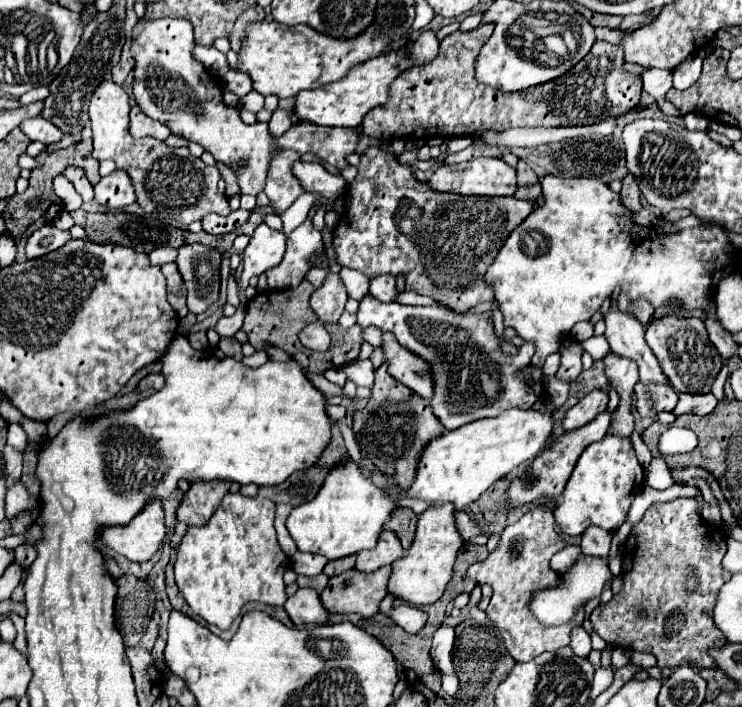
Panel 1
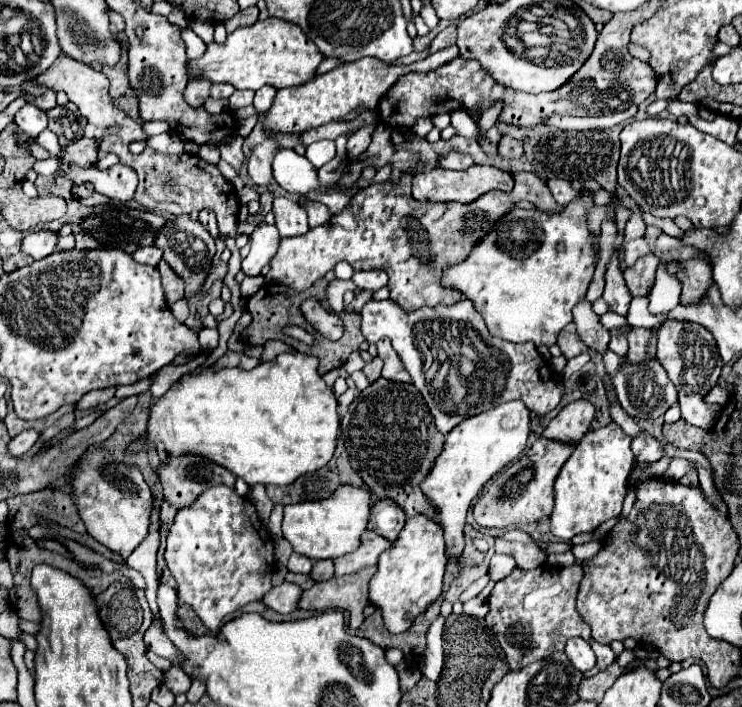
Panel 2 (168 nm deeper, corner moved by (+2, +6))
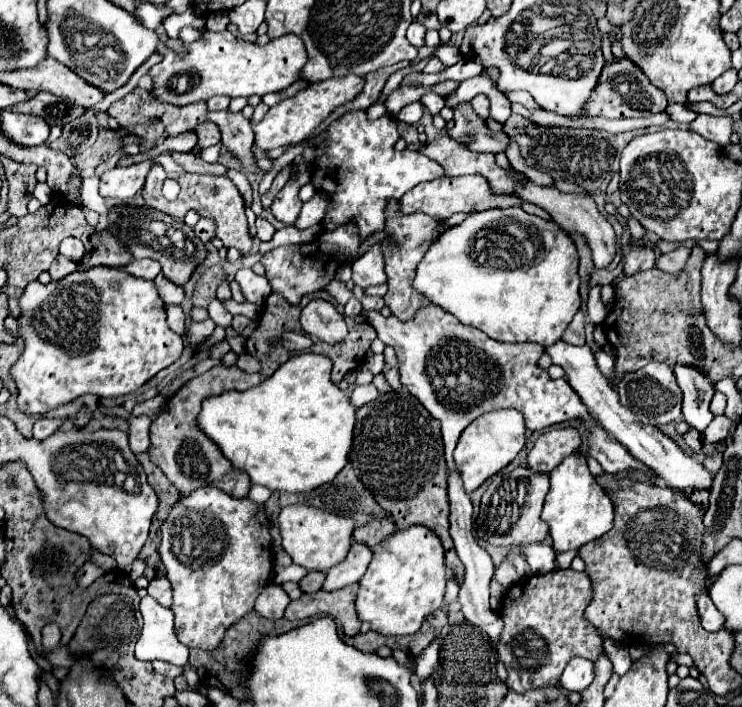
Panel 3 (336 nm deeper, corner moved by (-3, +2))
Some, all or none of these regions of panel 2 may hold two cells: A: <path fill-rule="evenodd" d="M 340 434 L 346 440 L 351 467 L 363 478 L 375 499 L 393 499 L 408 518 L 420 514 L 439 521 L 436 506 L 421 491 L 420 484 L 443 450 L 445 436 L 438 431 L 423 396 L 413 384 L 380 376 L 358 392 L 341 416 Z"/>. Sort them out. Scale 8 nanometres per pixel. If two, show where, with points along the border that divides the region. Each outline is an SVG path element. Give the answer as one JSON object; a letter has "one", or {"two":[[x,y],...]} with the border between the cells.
{"A":"one"}

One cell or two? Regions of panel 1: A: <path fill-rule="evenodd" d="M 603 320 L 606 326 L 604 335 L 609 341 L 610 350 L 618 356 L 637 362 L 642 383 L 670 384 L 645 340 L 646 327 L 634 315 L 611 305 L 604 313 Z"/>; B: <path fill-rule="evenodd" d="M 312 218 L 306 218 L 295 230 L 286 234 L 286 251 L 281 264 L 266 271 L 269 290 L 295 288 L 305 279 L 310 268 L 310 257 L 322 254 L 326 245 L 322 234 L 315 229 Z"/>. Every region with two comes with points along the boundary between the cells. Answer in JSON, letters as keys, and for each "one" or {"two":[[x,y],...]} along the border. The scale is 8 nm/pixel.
{"A":"one","B":"one"}

